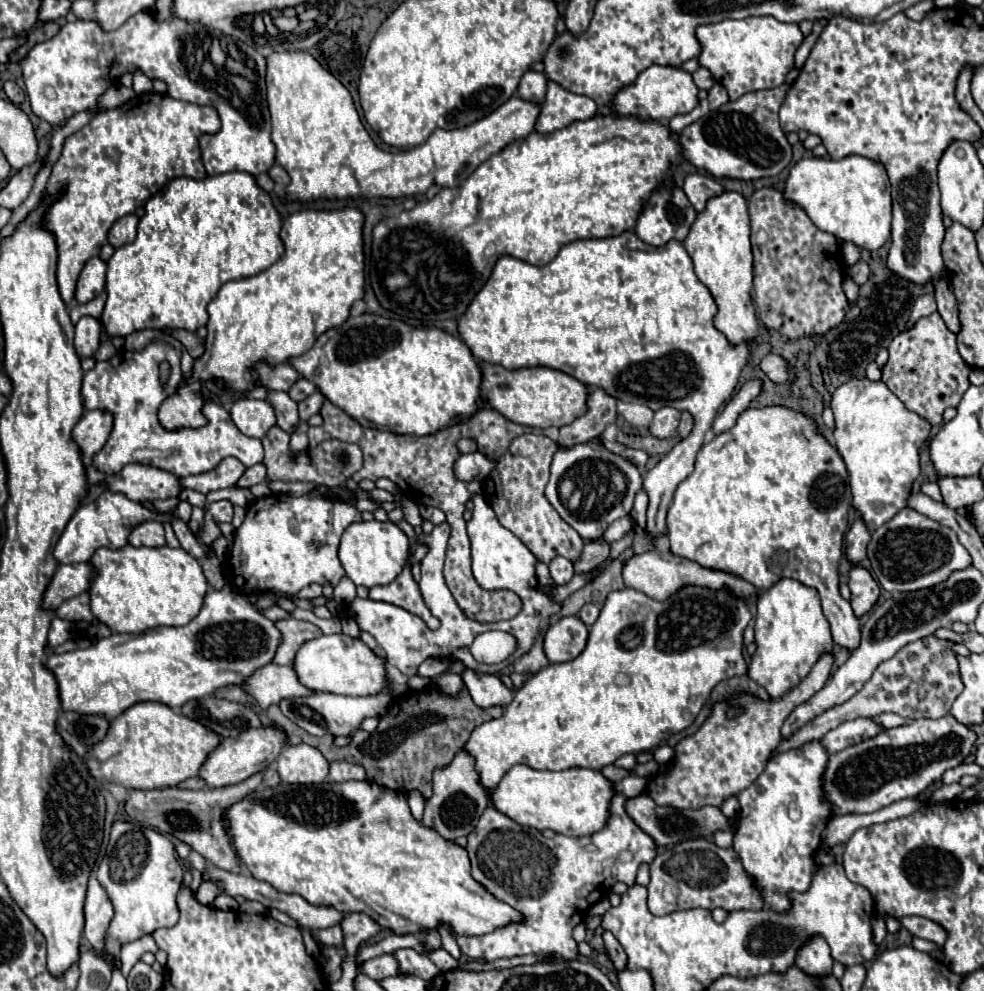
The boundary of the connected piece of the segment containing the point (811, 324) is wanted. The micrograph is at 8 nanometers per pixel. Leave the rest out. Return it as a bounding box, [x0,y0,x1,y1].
[748,187,850,339]

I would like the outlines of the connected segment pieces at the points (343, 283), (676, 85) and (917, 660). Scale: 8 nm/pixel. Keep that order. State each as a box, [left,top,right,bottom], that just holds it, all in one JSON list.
[[160,207,364,429],[612,65,698,123],[778,637,964,751]]

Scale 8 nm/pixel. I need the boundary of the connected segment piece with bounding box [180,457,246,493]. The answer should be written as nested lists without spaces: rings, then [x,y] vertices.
[[[226,457],[212,471],[204,471],[200,475],[180,477],[180,485],[194,489],[194,491],[200,491],[200,493],[208,493],[214,489],[226,489],[226,487],[236,485],[236,481],[240,479],[244,469],[246,467],[236,457]]]

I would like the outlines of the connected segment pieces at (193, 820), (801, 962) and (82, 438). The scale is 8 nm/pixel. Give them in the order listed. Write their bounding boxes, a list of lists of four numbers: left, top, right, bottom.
[[126,773,262,873],[796,937,834,975],[72,411,112,459]]

